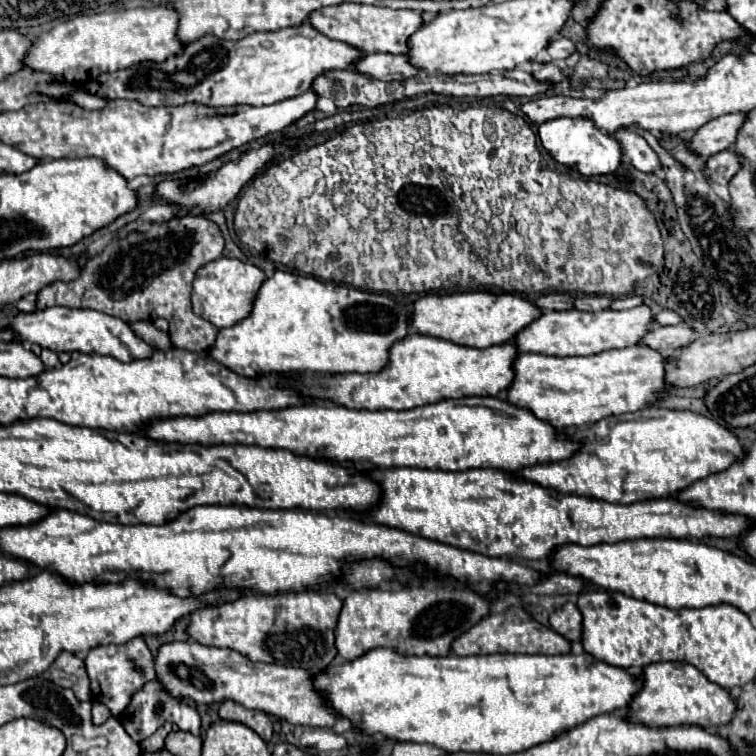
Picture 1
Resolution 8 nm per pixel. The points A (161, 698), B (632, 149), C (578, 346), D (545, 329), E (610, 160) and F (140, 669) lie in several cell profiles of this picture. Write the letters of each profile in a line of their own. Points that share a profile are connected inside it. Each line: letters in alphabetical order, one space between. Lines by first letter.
A
B
C D
E
F

